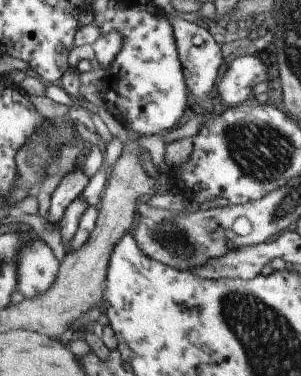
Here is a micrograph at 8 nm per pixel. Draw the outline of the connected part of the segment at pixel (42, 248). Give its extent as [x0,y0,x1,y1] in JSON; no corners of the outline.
[18,237,61,299]

